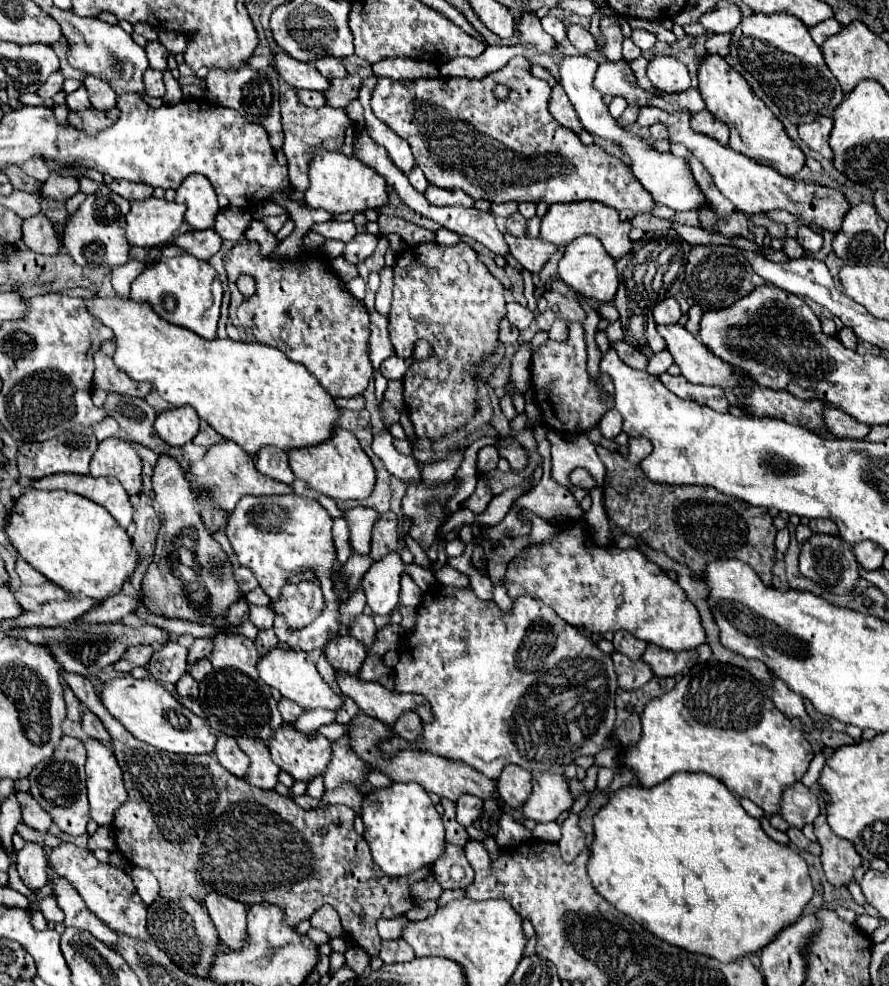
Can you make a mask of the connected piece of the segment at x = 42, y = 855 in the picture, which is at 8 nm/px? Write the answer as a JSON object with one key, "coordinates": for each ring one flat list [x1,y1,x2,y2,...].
{"coordinates":[[24,844,24,848,16,854,18,858,18,872,22,882,30,890,40,890,48,882,46,872,46,850,40,844]]}

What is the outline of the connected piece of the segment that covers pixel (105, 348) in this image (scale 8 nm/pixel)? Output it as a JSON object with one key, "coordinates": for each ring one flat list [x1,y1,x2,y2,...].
{"coordinates":[[112,340,102,342,100,350,94,356,94,362,96,362,94,386,102,388,106,392,118,392,124,396,144,398,152,390,150,382,134,382,128,374,118,370,112,356,114,356,114,342]]}

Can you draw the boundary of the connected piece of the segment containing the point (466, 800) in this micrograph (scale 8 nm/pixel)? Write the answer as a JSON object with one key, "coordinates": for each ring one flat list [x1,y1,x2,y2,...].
{"coordinates":[[462,794,456,802,456,818,462,826,472,826,474,820,478,820,482,814,482,800,470,794]]}

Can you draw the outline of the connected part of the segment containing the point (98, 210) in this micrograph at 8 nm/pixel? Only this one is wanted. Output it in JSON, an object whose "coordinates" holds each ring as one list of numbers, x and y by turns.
{"coordinates":[[102,184,94,194,88,194,80,208,70,214,62,242,68,254,76,264,96,268,96,266,120,266,128,262,130,244,126,240,126,214,130,210,130,202,118,194,114,194,106,184]]}

